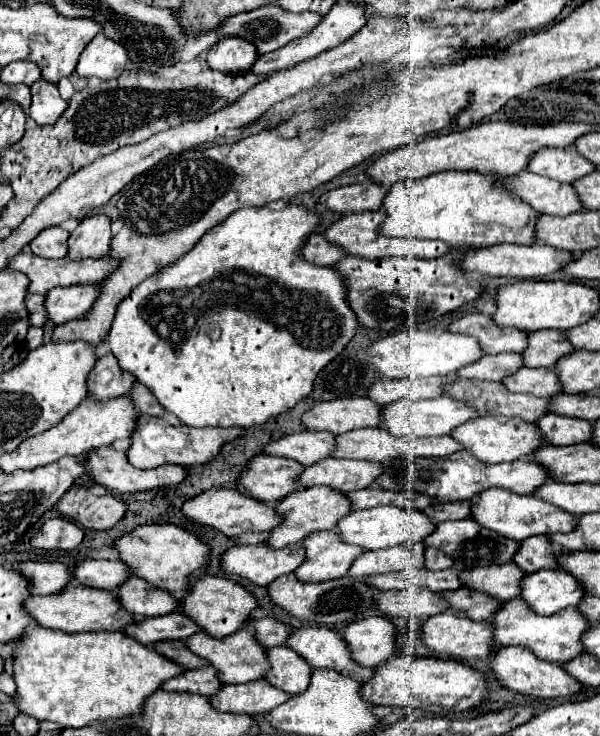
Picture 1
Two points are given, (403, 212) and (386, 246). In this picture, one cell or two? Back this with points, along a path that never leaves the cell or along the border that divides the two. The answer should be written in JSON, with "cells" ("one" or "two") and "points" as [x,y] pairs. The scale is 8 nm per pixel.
{"cells":"two","points":[[380,210],[385,215],[385,219],[377,228],[379,236],[442,240],[449,243],[452,249]]}

